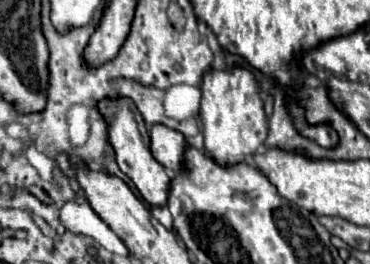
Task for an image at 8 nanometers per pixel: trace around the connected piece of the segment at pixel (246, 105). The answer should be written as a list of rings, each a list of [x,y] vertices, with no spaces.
[[[248,68],[208,70],[202,78],[200,116],[204,122],[204,150],[218,164],[236,164],[262,148],[268,134],[268,118],[258,92],[258,82]]]

